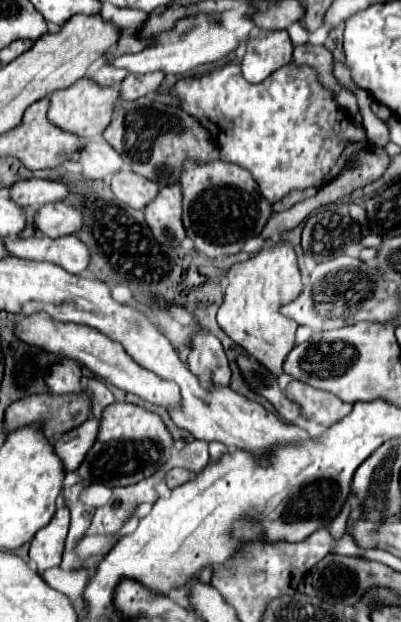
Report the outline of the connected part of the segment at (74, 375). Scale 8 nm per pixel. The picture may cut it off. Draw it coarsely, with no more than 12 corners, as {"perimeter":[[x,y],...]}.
{"perimeter":[[74,360],[52,366],[52,394],[80,394],[80,366]]}

